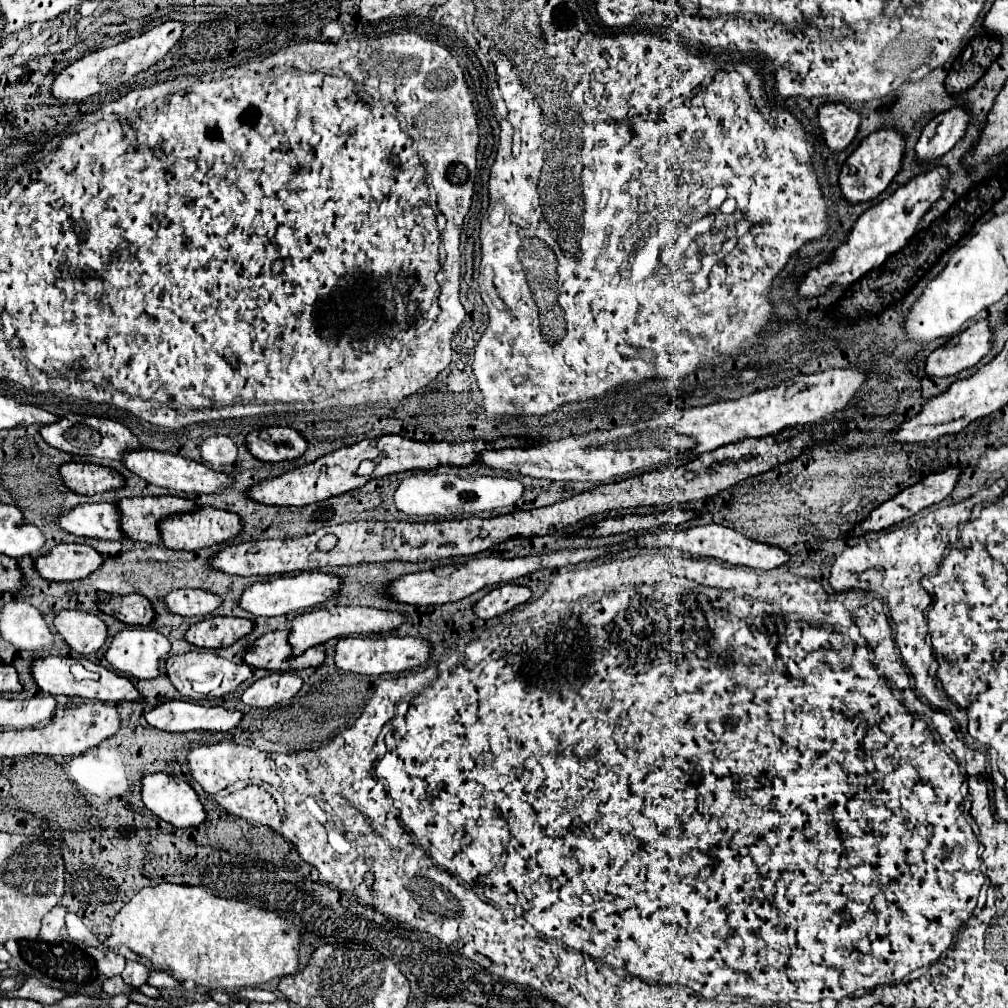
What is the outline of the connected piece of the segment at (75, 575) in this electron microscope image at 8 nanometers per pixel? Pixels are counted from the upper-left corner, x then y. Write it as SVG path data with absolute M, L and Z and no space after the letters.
M58 544L48 554L36 558L36 570L46 580L80 580L96 572L102 554L86 544Z

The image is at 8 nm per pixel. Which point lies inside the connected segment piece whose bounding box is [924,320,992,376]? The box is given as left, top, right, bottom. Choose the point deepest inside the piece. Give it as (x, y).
(965, 349)

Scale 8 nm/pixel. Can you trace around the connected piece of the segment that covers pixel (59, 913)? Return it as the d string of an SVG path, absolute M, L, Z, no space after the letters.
M54 906L44 918L42 918L42 928L38 934L38 940L46 942L46 944L56 944L58 942L58 934L64 926L64 914L68 912L68 908L64 906Z

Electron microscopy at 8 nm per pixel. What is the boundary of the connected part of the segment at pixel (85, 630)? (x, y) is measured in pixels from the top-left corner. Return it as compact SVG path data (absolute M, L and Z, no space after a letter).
M62 610L56 616L54 626L78 654L98 652L108 638L108 626L98 616L84 610Z

